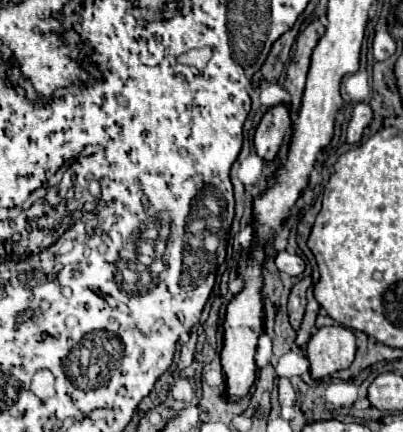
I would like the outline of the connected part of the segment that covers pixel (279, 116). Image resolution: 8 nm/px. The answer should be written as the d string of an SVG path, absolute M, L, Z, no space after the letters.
M287 105L271 107L259 121L253 141L255 141L255 151L265 161L275 159L289 125L291 125L291 111Z

